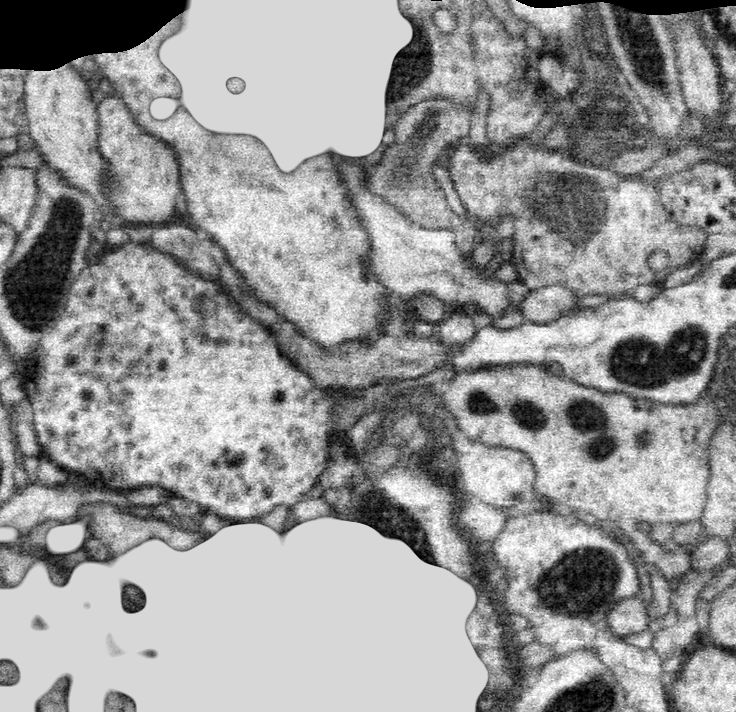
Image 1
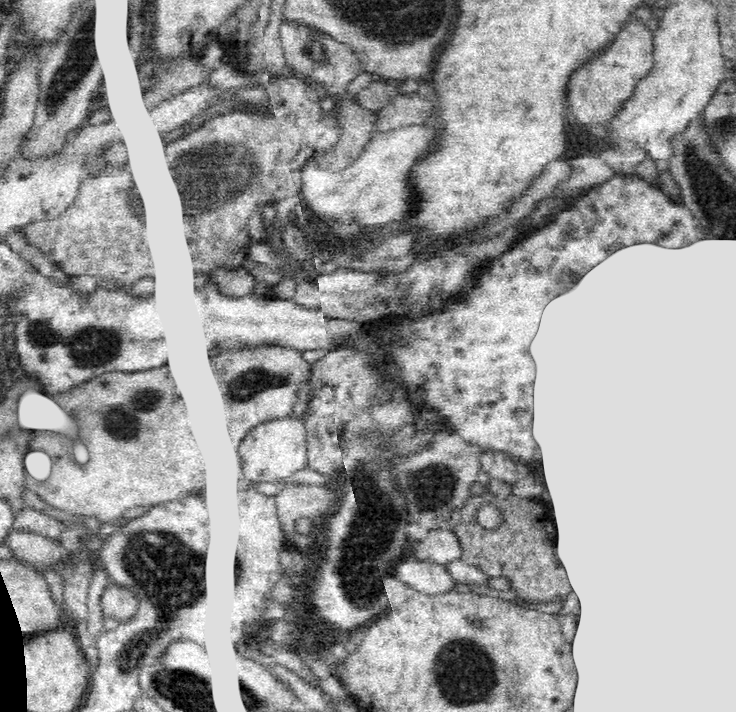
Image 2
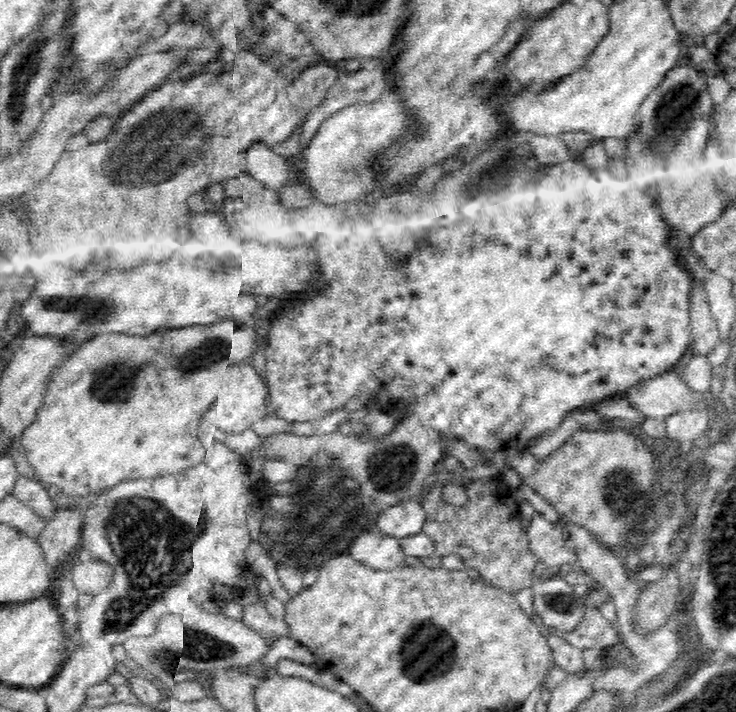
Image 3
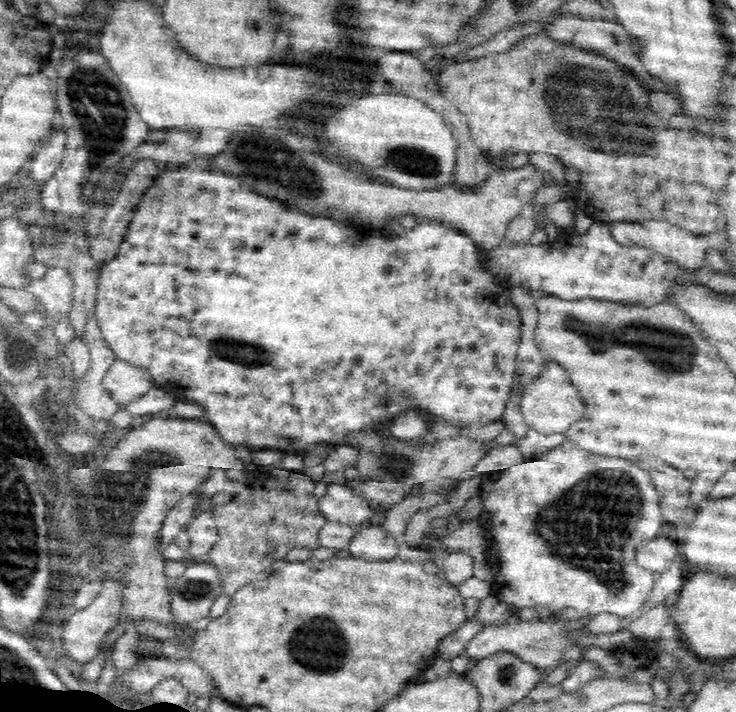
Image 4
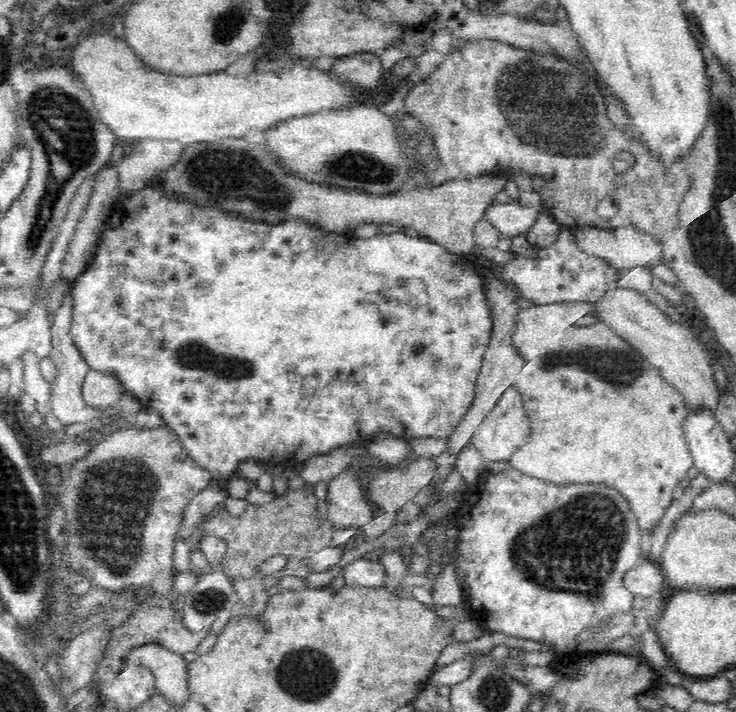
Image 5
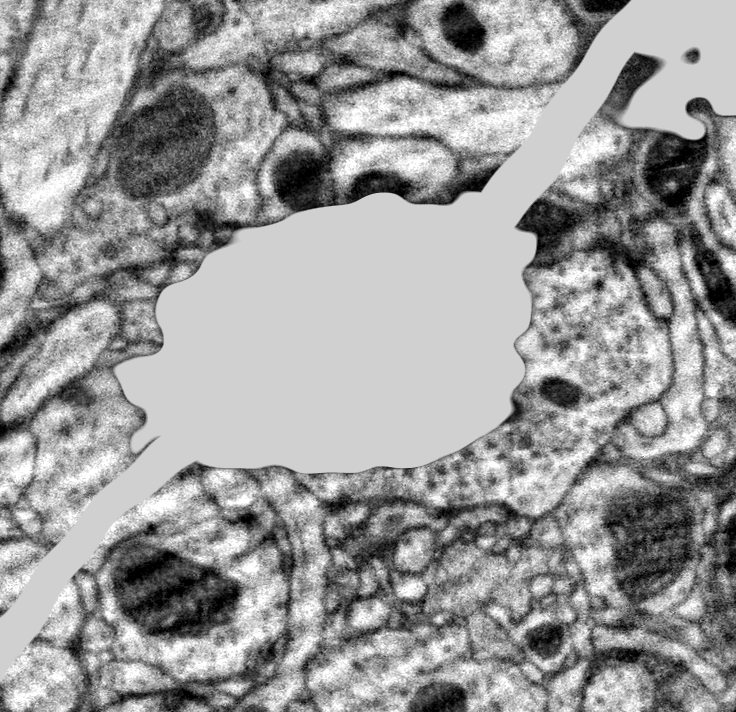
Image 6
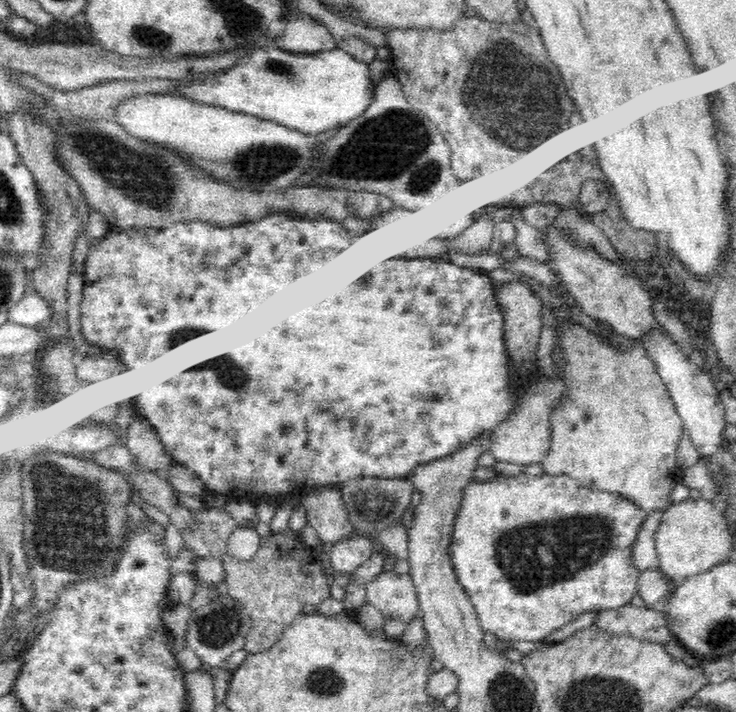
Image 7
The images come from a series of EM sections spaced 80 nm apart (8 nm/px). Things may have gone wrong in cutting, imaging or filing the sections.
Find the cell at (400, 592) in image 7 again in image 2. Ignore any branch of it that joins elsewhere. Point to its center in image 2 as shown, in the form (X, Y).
(432, 580)

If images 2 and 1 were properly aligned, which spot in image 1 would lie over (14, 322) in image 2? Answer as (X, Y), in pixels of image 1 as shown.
(710, 332)

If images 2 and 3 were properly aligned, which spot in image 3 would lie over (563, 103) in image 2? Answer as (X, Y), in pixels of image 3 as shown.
(510, 81)

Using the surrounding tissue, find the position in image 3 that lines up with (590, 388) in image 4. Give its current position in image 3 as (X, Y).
(192, 415)

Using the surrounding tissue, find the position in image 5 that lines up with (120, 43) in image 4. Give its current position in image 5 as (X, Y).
(85, 57)

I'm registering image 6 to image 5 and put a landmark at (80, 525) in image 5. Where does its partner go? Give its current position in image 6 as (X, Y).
(671, 553)

